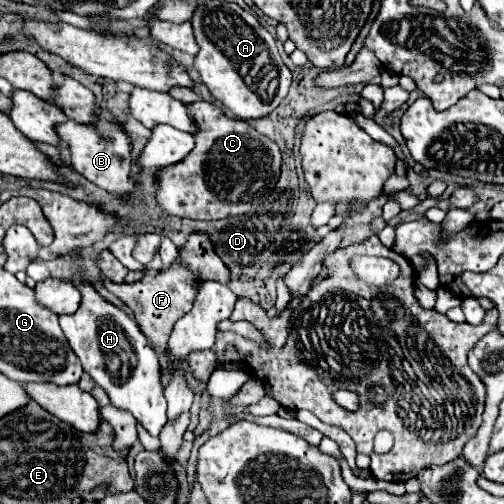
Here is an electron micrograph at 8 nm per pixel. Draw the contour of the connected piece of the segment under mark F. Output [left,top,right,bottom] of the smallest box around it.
[102,232,230,356]

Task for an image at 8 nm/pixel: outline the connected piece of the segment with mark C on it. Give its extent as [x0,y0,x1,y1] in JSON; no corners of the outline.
[156,102,280,220]

